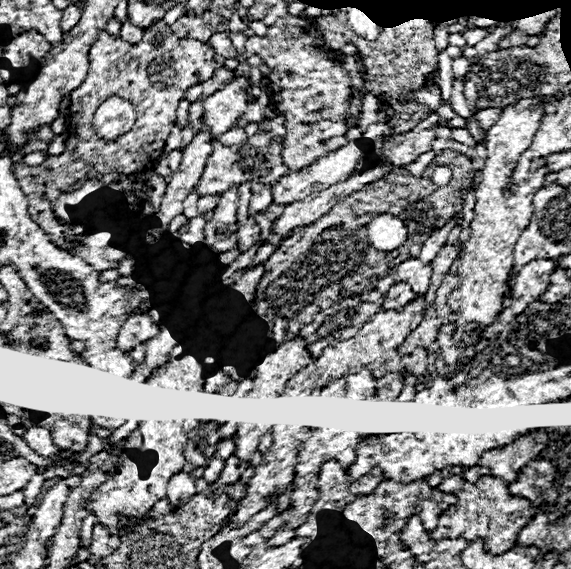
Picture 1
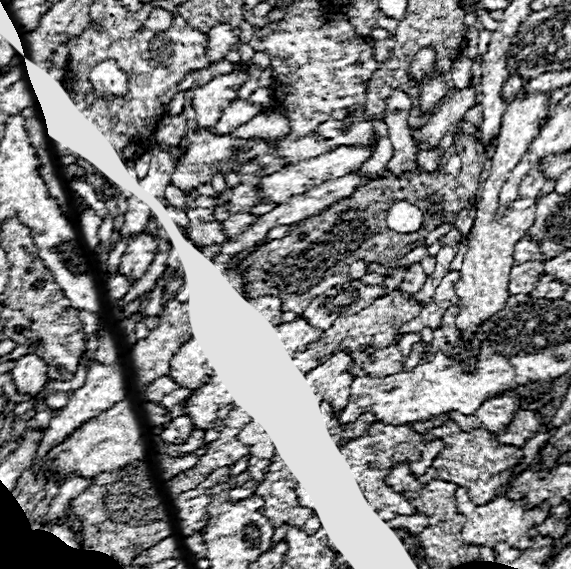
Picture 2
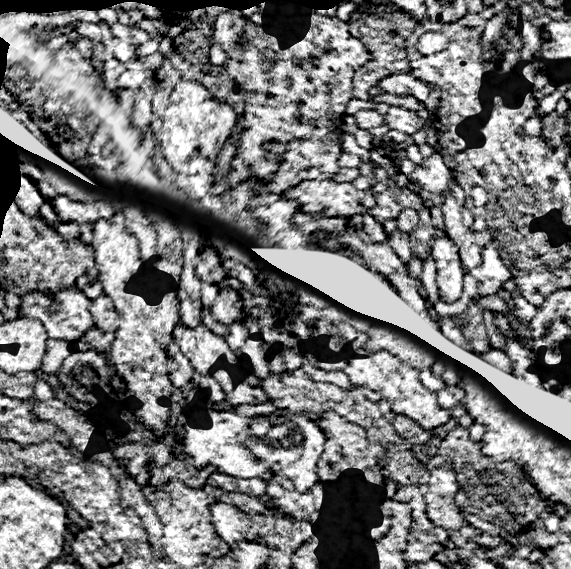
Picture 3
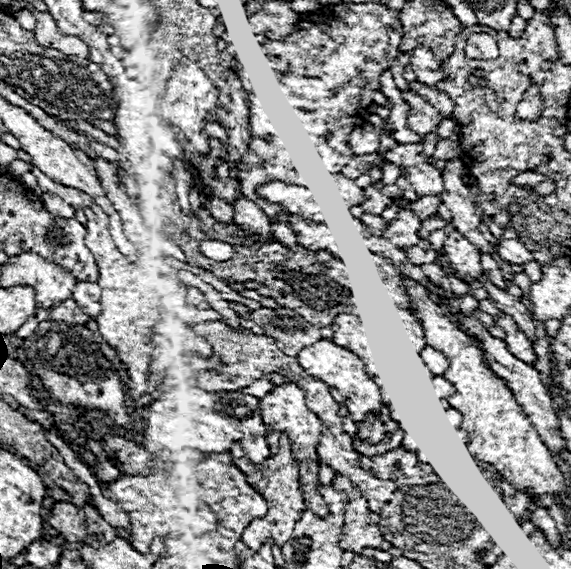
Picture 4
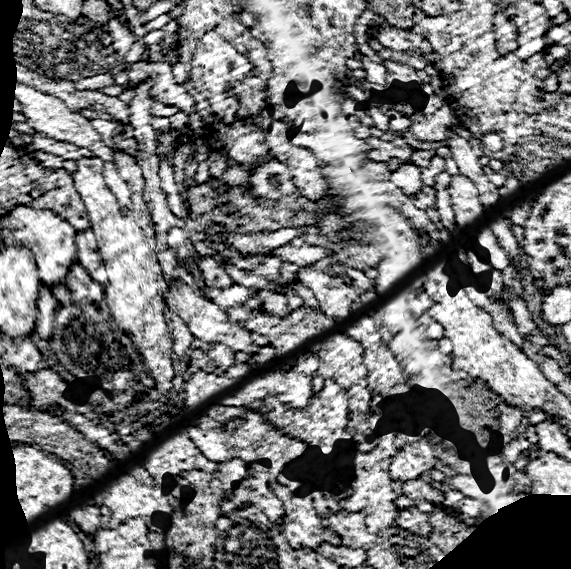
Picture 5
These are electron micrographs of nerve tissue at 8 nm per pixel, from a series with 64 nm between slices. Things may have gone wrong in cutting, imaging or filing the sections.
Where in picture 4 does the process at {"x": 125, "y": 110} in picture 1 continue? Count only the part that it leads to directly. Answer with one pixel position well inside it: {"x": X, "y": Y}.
{"x": 530, "y": 108}

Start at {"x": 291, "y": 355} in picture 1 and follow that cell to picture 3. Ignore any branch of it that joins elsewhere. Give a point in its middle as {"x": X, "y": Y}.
{"x": 382, "y": 372}

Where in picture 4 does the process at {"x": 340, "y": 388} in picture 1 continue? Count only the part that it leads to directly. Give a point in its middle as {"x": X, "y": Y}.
{"x": 284, "y": 409}

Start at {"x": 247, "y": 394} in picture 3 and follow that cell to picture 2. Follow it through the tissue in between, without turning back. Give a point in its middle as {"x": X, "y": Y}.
{"x": 431, "y": 315}

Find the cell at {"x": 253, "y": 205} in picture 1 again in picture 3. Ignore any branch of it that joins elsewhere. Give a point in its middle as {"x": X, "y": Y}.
{"x": 387, "y": 208}

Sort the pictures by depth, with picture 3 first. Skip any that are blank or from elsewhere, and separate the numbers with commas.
3, 5, 4, 2, 1

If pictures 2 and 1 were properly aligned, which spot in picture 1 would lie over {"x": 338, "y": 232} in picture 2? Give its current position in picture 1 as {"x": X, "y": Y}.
{"x": 321, "y": 252}

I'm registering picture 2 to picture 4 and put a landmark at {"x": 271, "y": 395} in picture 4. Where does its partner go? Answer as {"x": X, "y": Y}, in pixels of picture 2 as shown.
{"x": 337, "y": 374}

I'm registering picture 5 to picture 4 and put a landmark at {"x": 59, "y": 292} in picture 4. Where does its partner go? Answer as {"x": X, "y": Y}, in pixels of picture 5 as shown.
{"x": 55, "y": 250}

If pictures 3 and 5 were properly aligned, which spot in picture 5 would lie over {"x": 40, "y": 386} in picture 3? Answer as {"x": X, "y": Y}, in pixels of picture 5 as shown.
{"x": 45, "y": 356}

